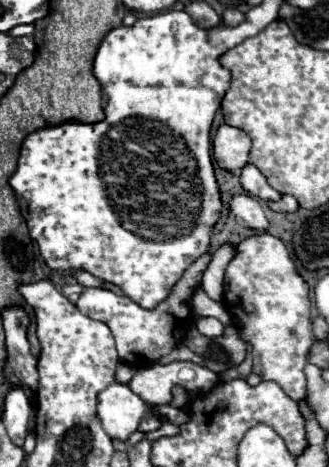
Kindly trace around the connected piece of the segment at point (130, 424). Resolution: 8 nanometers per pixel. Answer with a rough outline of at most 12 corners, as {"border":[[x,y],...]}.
{"border":[[113,382],[97,396],[103,430],[127,442],[147,416],[127,384]]}

